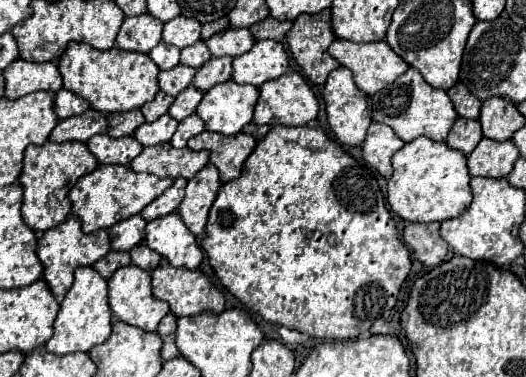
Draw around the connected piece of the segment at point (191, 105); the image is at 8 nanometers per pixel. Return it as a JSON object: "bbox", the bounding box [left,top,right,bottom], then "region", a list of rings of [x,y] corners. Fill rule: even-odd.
{"bbox":[168,85,202,121],"region":[[[190,85],[190,87],[186,87],[186,91],[182,91],[182,95],[178,95],[174,99],[174,103],[168,109],[168,115],[176,121],[182,121],[184,117],[188,117],[196,111],[200,99],[202,99],[202,93]]]}

